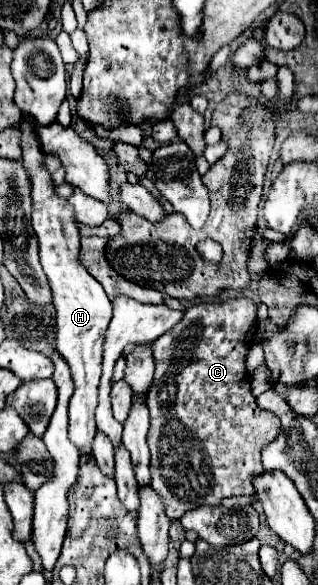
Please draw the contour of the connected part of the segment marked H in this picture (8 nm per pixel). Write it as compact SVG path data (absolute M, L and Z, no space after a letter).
M22 119L18 123L18 129L22 133L22 139L20 139L22 163L26 171L30 173L30 181L32 181L32 227L40 241L40 263L50 281L52 305L56 309L58 353L68 363L74 385L76 385L70 397L70 407L68 407L70 441L82 453L92 453L90 443L96 433L94 409L96 409L98 383L100 383L100 373L102 373L102 341L104 341L104 331L108 327L108 321L112 317L112 305L102 285L78 261L80 239L82 239L78 221L74 217L74 209L70 209L70 203L56 195L52 175L42 165L44 153L36 137L34 125L30 123L30 119Z

